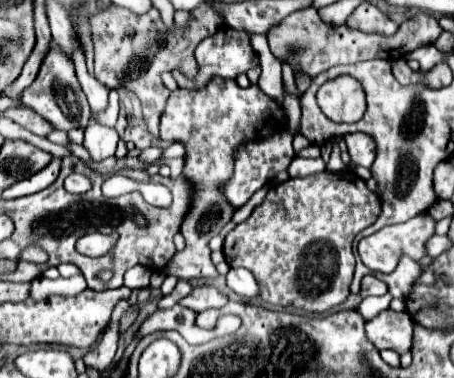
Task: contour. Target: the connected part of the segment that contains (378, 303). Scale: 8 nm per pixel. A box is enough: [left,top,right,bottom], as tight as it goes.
[358,293,392,319]

